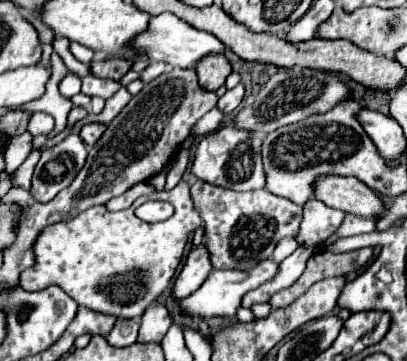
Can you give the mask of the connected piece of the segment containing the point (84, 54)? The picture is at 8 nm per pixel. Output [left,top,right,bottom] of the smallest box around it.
[70,42,94,64]

